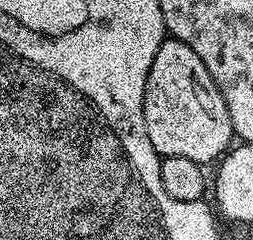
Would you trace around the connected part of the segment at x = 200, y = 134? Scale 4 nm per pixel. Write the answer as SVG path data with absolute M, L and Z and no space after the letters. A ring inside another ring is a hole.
M172 38L161 43L155 62L151 62L143 98L143 122L158 156L191 158L191 162L202 166L220 161L235 140L227 102L223 102L223 94L207 74L207 66L191 46Z

